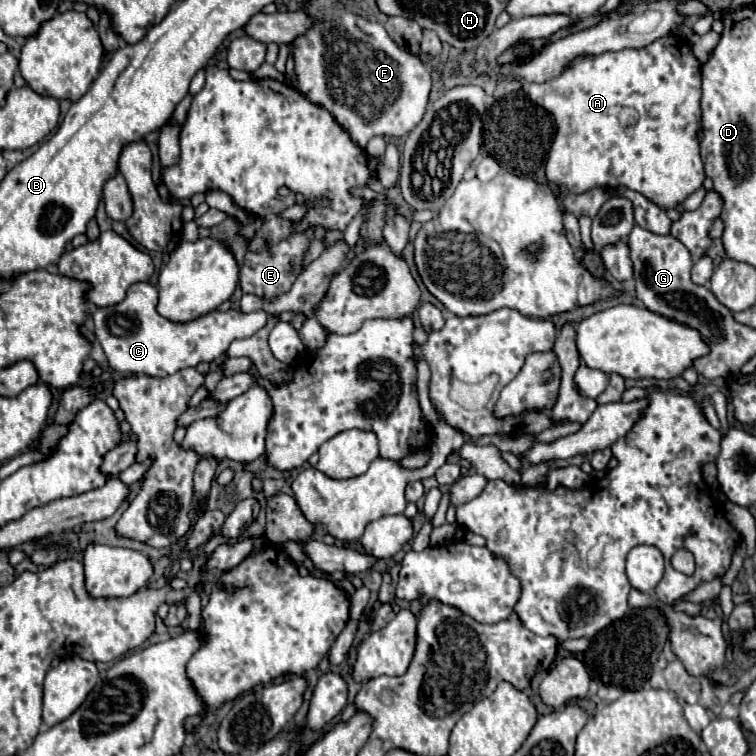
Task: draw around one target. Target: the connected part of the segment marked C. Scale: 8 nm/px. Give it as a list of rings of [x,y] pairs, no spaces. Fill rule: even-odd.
[[[136,282],[128,288],[126,298],[120,304],[94,310],[94,336],[102,344],[112,370],[120,374],[164,378],[200,362],[216,362],[226,356],[226,350],[234,340],[252,336],[266,322],[264,310],[252,314],[240,310],[212,310],[190,322],[172,322],[158,314],[156,304],[158,288],[150,282]]]

